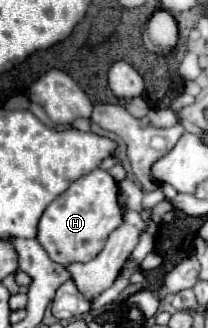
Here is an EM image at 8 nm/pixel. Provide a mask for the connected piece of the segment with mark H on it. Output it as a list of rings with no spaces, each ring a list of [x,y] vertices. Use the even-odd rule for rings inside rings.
[[[95,168],[75,180],[65,194],[53,200],[43,212],[37,228],[37,242],[53,258],[69,266],[73,262],[89,262],[105,246],[107,236],[123,224],[123,208],[119,204],[119,184],[101,168]]]

